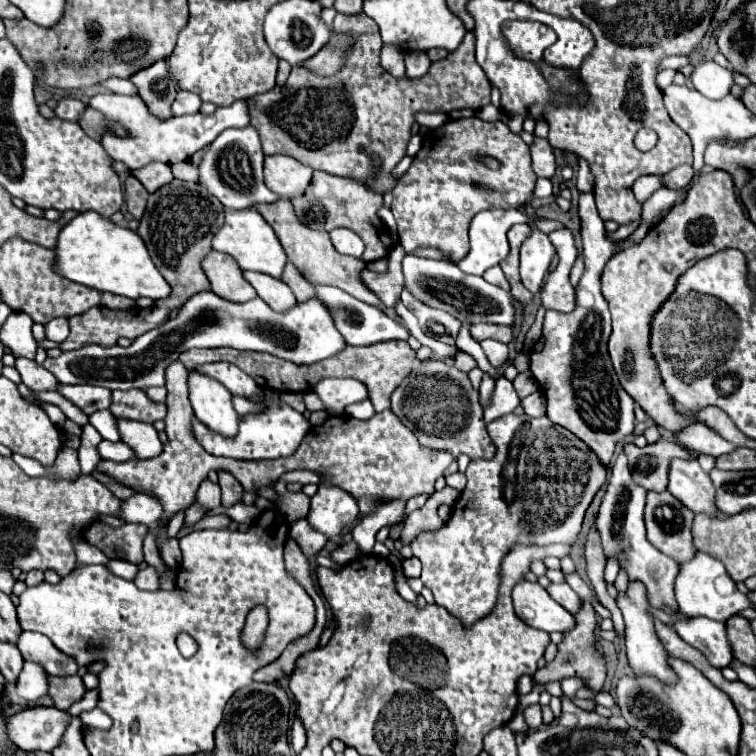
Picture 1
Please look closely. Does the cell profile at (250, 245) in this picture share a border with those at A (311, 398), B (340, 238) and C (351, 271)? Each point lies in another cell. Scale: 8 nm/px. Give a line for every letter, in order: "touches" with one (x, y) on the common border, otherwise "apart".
A: apart
B: apart
C: touches (273, 231)

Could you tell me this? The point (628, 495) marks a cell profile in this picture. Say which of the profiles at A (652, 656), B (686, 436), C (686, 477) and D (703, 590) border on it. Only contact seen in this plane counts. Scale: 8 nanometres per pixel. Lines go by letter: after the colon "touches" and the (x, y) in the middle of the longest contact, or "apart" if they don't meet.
A: touches (646, 589)
B: apart
C: apart
D: touches (673, 586)

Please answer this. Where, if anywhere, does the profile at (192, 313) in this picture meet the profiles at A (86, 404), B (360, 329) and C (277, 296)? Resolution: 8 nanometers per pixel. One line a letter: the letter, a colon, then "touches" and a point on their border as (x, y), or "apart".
A: touches (87, 383)
B: touches (332, 318)
C: touches (276, 309)

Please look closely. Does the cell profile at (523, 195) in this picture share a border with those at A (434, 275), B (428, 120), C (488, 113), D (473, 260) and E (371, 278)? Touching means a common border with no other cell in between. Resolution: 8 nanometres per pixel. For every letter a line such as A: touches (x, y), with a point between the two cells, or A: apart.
A: touches (450, 260)
B: touches (439, 126)
C: touches (485, 120)
D: touches (471, 220)
E: touches (402, 247)

